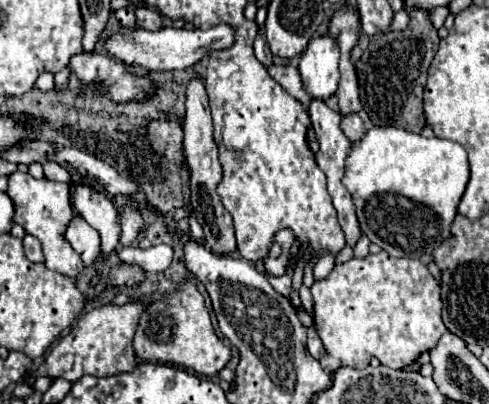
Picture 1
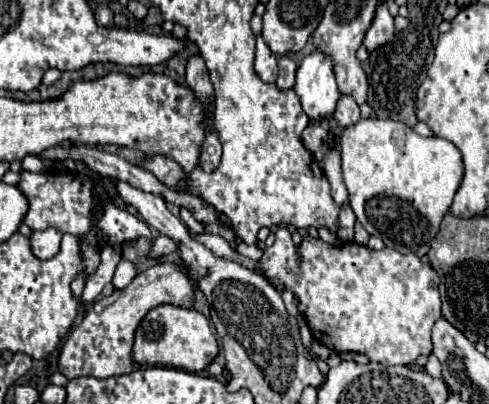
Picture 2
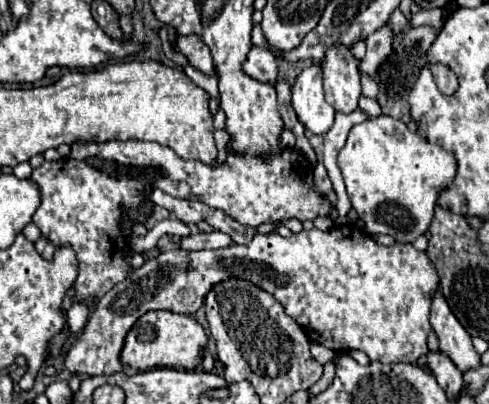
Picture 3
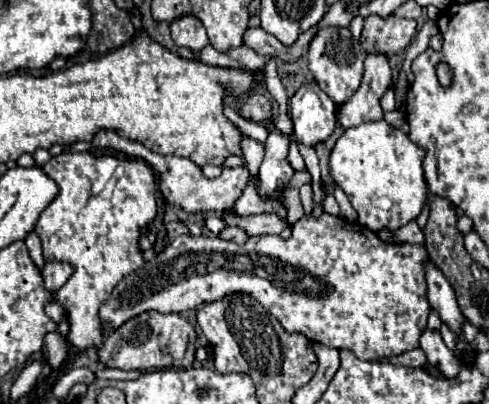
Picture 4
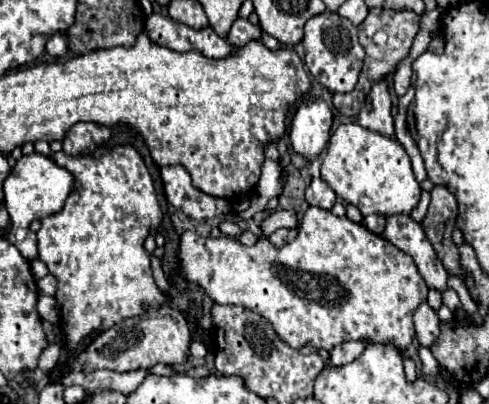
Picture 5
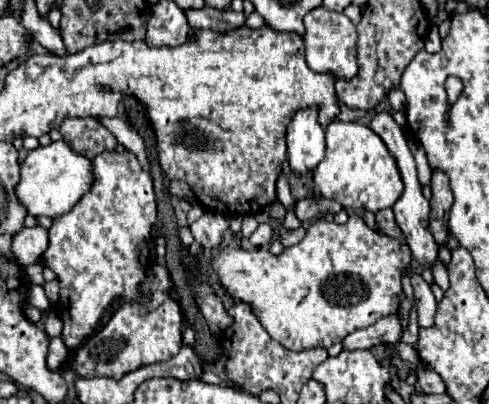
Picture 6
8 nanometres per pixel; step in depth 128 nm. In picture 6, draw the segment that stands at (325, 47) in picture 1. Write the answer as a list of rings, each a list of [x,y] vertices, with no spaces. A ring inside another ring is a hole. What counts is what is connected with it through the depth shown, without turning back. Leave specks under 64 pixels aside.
[[[304,108],[294,114],[286,132],[288,164],[298,176],[312,172],[326,154],[324,128],[318,124],[318,112]]]

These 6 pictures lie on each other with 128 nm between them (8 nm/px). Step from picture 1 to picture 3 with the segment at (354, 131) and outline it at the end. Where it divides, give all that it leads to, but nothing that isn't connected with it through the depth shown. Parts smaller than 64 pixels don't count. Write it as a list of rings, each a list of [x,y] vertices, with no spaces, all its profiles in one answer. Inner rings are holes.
[[[334,44],[328,48],[320,66],[324,72],[324,92],[328,104],[332,104],[338,112],[356,110],[362,88],[358,60],[352,50],[344,48],[344,44]]]

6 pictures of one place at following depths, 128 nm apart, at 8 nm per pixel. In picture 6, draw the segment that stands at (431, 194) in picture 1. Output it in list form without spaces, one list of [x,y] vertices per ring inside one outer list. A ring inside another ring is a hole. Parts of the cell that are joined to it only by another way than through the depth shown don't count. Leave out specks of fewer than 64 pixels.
[[[332,122],[324,128],[326,134],[326,158],[314,170],[314,190],[320,196],[340,202],[344,208],[378,212],[394,206],[400,198],[404,184],[382,138],[364,124],[358,122]]]

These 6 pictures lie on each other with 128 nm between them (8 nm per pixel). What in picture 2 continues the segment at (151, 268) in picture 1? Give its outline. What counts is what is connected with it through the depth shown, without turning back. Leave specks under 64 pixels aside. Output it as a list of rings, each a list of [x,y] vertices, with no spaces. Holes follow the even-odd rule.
[[[160,236],[160,238],[154,240],[154,246],[152,246],[152,250],[150,250],[150,256],[152,256],[152,258],[160,258],[160,256],[170,254],[170,252],[174,252],[174,250],[178,250],[178,244],[176,244],[172,238],[168,238],[168,236]]]

